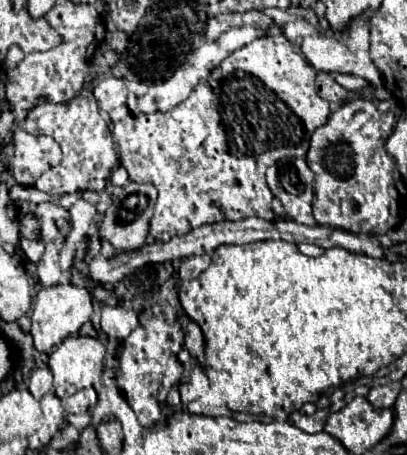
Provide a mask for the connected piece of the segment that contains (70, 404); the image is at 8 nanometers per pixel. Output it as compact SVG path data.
M84 388L84 390L78 390L76 394L68 396L62 406L64 406L66 414L80 414L80 412L90 412L94 404L96 404L94 388Z

